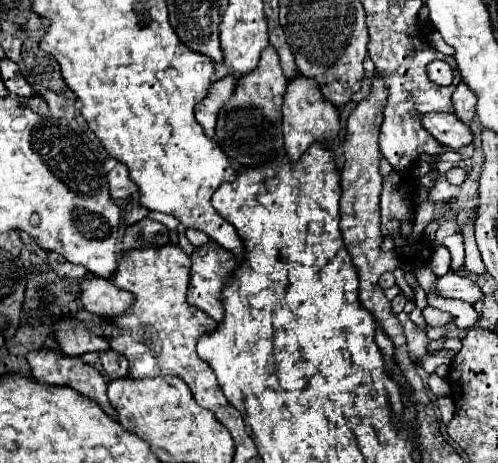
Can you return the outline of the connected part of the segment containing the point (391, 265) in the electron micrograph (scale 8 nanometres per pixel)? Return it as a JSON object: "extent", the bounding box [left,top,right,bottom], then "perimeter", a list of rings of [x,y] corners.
{"extent":[340,76,424,392],"perimeter":[[[376,76],[372,82],[370,96],[362,102],[358,102],[356,110],[348,118],[346,126],[346,138],[344,138],[344,158],[346,164],[342,168],[342,198],[340,198],[340,232],[344,238],[344,244],[348,248],[348,254],[352,258],[352,264],[358,272],[360,288],[358,296],[362,306],[374,314],[378,326],[388,334],[388,338],[394,342],[396,348],[396,362],[400,362],[400,368],[410,382],[414,392],[424,392],[424,382],[418,376],[406,348],[406,338],[404,330],[398,322],[398,318],[390,310],[390,302],[386,300],[384,292],[378,288],[378,278],[382,272],[394,272],[400,262],[394,250],[382,252],[382,232],[378,230],[378,194],[382,190],[382,174],[378,172],[378,160],[380,160],[380,148],[378,148],[378,134],[380,134],[380,124],[382,124],[382,104],[386,102],[386,86],[382,86],[382,80]]]}

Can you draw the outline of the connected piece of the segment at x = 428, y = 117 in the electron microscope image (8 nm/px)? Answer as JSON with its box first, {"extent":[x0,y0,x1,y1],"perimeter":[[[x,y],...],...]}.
{"extent":[418,114,474,150],"perimeter":[[[420,114],[418,120],[424,130],[428,130],[428,134],[432,134],[442,146],[448,146],[452,150],[470,144],[474,138],[472,130],[458,122],[454,114]]]}

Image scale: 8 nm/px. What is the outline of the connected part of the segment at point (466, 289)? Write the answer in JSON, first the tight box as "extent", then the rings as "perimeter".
{"extent":[434,272,482,304],"perimeter":[[[454,272],[438,276],[434,288],[444,298],[458,298],[468,304],[474,304],[482,296],[482,290],[478,288],[478,284],[474,280],[460,276],[460,274],[454,274]]]}

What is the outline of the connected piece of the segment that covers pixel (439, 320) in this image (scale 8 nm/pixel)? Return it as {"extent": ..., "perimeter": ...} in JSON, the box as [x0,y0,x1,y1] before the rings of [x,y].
{"extent":[422,306,450,326],"perimeter":[[[426,306],[426,308],[422,310],[422,314],[424,314],[428,326],[444,326],[444,324],[450,320],[450,314],[448,314],[448,312],[436,310],[436,308],[432,308],[432,306]]]}

